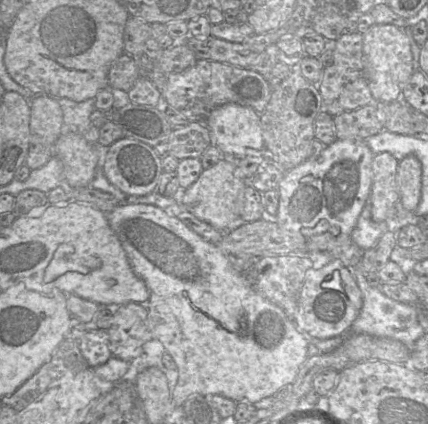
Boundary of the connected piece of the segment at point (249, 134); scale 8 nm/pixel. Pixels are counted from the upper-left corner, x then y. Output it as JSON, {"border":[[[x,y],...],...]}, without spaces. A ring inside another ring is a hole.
{"border":[[[221,105],[211,111],[206,126],[213,145],[225,156],[243,158],[265,149],[260,114],[250,107]]]}

